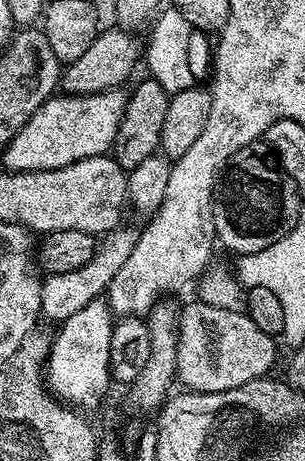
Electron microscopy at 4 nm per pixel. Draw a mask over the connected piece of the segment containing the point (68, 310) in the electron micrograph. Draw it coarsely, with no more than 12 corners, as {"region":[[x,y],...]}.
{"region":[[116,228],[93,260],[42,279],[41,314],[61,324],[100,297],[135,247]]}

